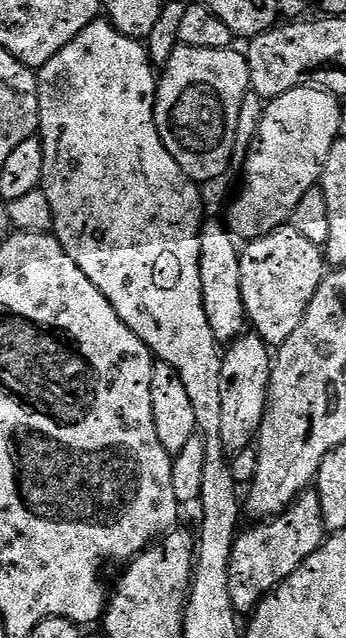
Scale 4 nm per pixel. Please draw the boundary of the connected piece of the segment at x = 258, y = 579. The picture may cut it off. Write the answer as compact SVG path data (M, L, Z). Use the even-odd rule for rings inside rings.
M314 491L301 493L285 513L253 526L237 536L230 559L230 603L234 603L240 615L251 614L277 585L294 575L302 562L317 553L326 540L318 495Z

